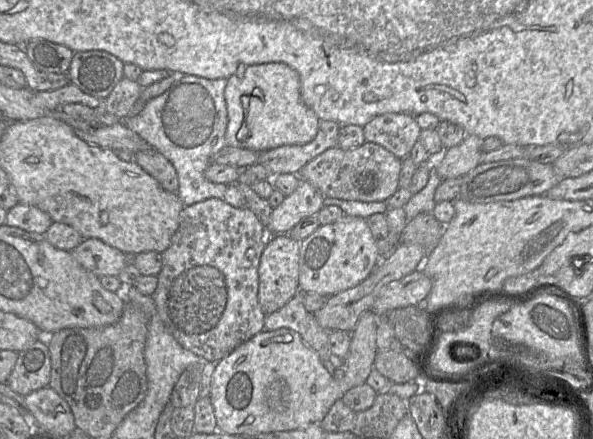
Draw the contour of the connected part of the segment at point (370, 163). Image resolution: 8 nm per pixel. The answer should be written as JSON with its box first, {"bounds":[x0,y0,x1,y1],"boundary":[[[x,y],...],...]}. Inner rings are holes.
{"bounds":[298,141,402,202],"boundary":[[[365,141],[355,149],[344,150],[338,146],[326,149],[298,172],[300,179],[306,180],[324,198],[377,202],[386,201],[399,188],[402,161],[383,146]]]}

